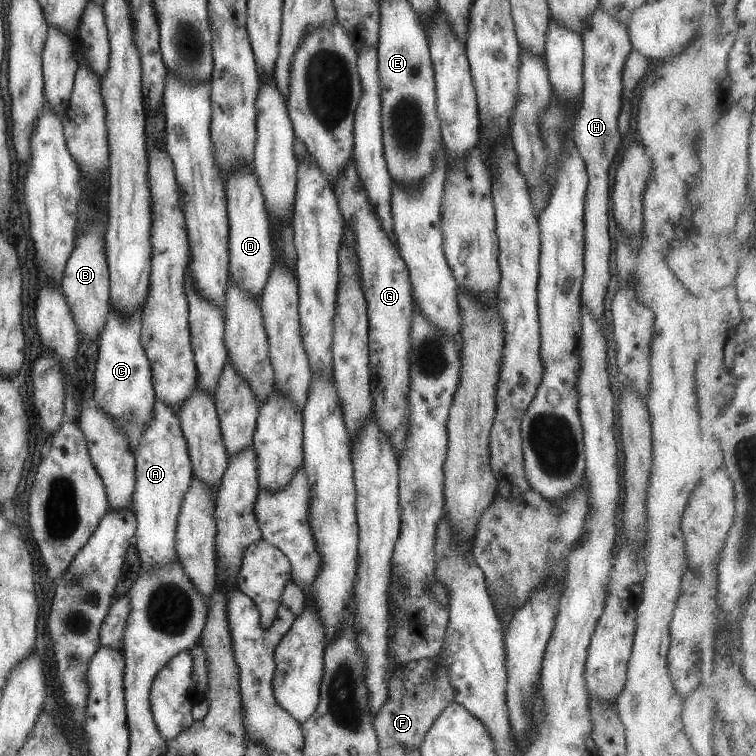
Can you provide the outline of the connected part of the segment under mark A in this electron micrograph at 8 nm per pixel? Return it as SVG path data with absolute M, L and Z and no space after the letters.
M159 399L152 406L150 421L140 434L134 454L134 491L131 510L135 517L135 548L143 571L162 567L177 559L174 548L176 518L183 495L190 485L190 460L178 416Z

